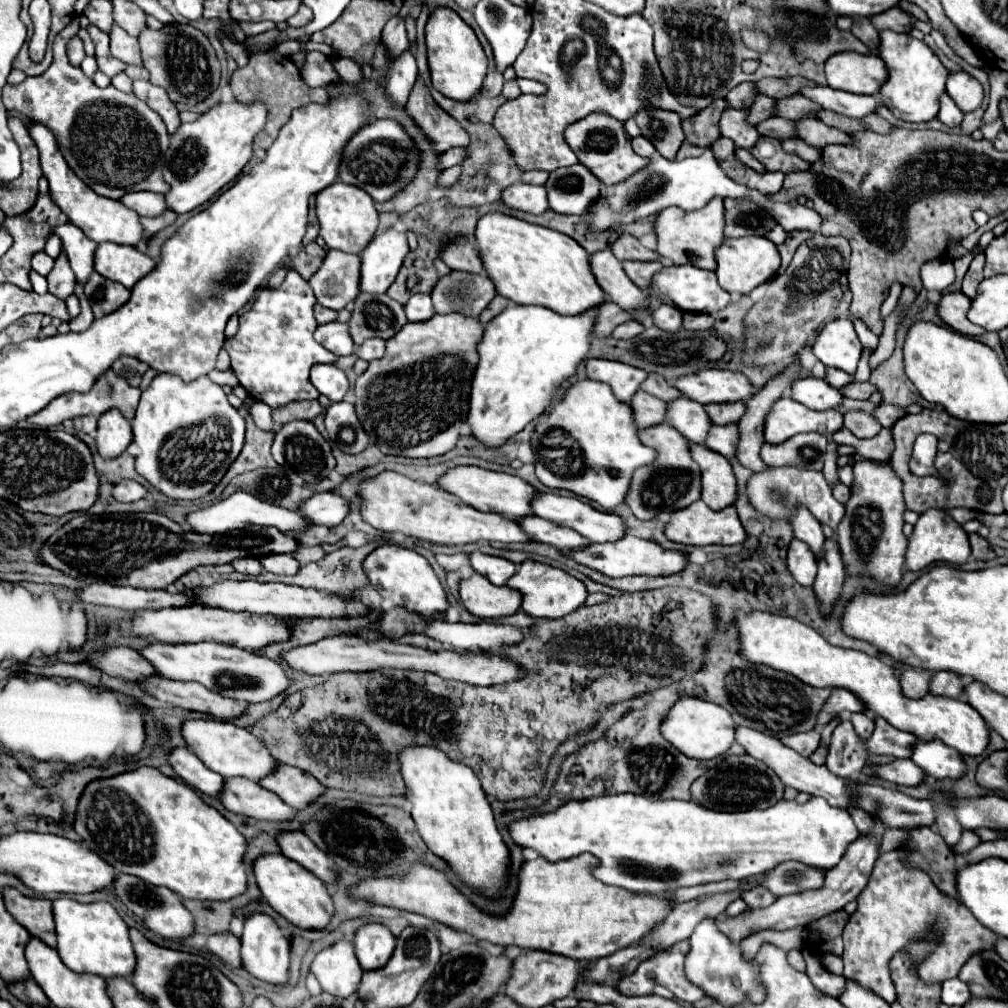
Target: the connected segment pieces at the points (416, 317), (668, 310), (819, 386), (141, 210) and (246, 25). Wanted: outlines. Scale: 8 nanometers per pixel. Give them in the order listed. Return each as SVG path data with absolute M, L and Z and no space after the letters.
M411 294L409 302L405 304L405 312L407 312L407 320L409 322L423 322L427 318L431 318L435 314L433 304L431 304L431 296L429 294Z
M659 304L653 312L651 312L651 322L665 330L665 332L675 332L681 328L681 316L683 312L675 306L667 306L667 304Z
M813 376L795 380L791 386L791 396L811 410L835 408L843 400L843 396L839 394L837 388L829 386L821 378L813 378Z
M153 192L125 194L125 198L121 198L121 202L127 208L135 210L139 216L159 216L167 210L163 194L153 194Z
M239 22L241 30L247 34L247 36L253 36L253 34L261 34L265 30L271 30L275 28L273 22Z

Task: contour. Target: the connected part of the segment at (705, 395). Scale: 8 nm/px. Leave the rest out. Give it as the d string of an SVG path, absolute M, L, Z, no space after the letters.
M699 370L697 374L687 374L675 382L675 388L681 390L683 396L701 402L747 402L753 396L753 386L743 374L735 374L729 370Z

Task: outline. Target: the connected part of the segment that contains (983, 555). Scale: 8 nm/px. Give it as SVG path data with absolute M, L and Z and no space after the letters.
M971 534L969 536L969 542L971 542L971 556L973 558L977 558L977 560L991 560L991 558L995 558L995 552L993 552L993 548L989 546L989 542L983 538L983 536L979 536L979 534Z

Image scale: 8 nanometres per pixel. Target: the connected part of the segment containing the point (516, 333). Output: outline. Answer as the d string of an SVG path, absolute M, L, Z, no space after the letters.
M511 302L497 318L493 318L493 322L489 322L489 326L485 326L483 340L477 346L481 360L473 376L467 414L467 422L477 440L487 446L499 446L509 436L521 432L525 424L531 422L535 416L545 412L545 408L555 400L559 386L575 376L579 364L587 358L591 350L595 312L597 308L591 308L577 316L563 316L545 306L525 306Z

